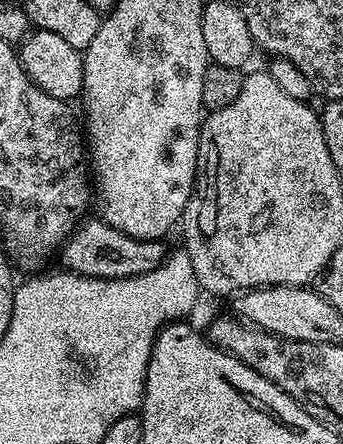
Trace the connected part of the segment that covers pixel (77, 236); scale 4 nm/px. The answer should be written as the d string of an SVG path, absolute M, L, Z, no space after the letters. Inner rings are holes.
M100 218L88 220L78 224L72 236L61 245L59 260L61 256L60 267L62 269L76 272L79 276L118 280L119 278L147 274L164 262L167 255L164 239L136 240L115 230L115 226L111 226L106 220Z

